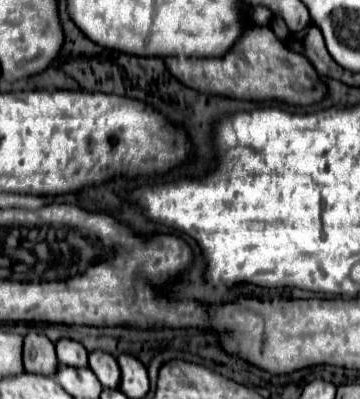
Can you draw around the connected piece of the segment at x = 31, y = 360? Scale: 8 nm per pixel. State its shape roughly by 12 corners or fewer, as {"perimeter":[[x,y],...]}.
{"perimeter":[[37,332],[23,340],[23,366],[53,374],[55,344]]}

